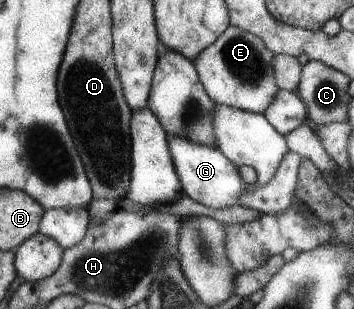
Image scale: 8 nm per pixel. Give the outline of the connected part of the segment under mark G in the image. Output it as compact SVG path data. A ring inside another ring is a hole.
M170 136L170 152L174 157L175 169L182 178L185 195L208 208L223 209L231 206L241 206L249 209L256 209L259 212L270 213L276 210L281 204L286 204L294 199L294 193L298 185L298 171L301 165L301 156L290 152L283 164L267 184L259 182L245 183L239 166L235 165L221 150L195 144L183 136Z

